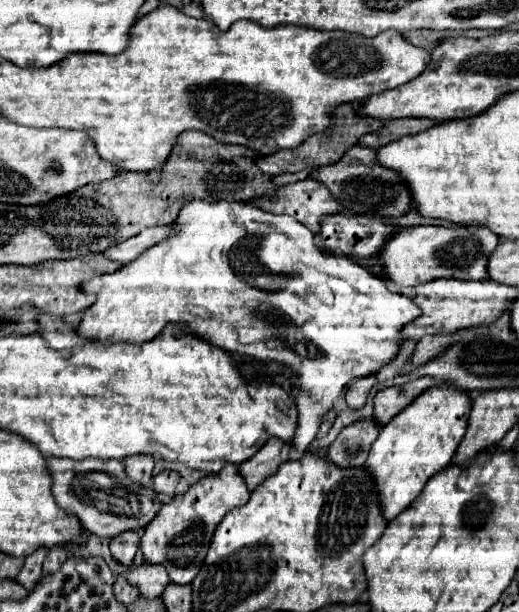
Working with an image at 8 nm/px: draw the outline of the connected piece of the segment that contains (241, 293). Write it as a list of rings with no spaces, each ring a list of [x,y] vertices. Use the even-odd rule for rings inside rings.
[[[193,200],[185,204],[171,226],[173,234],[169,234],[169,238],[153,244],[123,268],[81,284],[79,290],[83,294],[95,294],[97,300],[83,312],[83,318],[77,326],[77,336],[85,342],[103,346],[113,344],[143,346],[145,342],[151,342],[167,322],[185,322],[189,324],[189,330],[193,334],[207,338],[209,342],[221,346],[227,352],[233,352],[241,358],[249,358],[253,364],[279,362],[293,374],[289,390],[299,410],[293,448],[299,454],[305,454],[305,450],[317,436],[323,416],[333,408],[343,388],[355,378],[377,374],[383,364],[391,362],[401,342],[399,330],[411,320],[415,320],[421,314],[421,310],[413,304],[411,298],[389,292],[383,278],[375,276],[353,258],[345,254],[319,250],[317,244],[315,244],[315,258],[319,260],[317,288],[311,288],[309,294],[269,292],[243,284],[243,276],[239,276],[235,270],[233,250],[249,232],[247,228],[249,222],[255,222],[255,226],[259,226],[257,224],[259,218],[265,218],[265,210],[243,202],[221,200],[209,204],[203,200]]]

